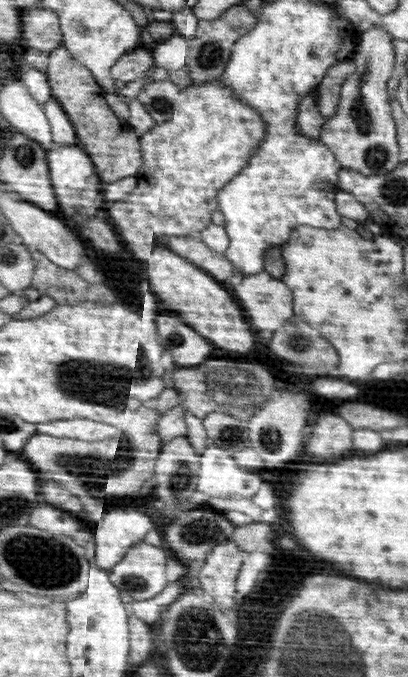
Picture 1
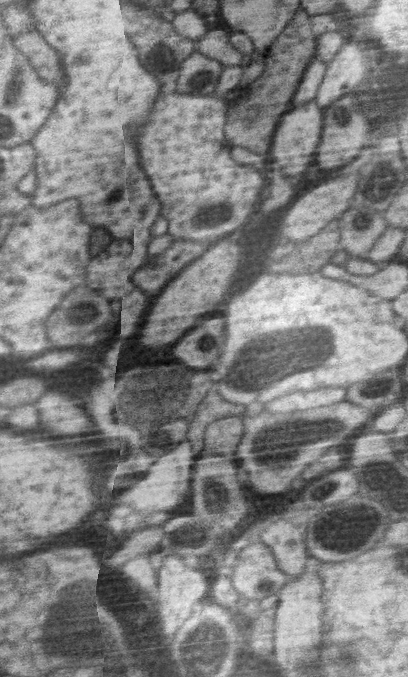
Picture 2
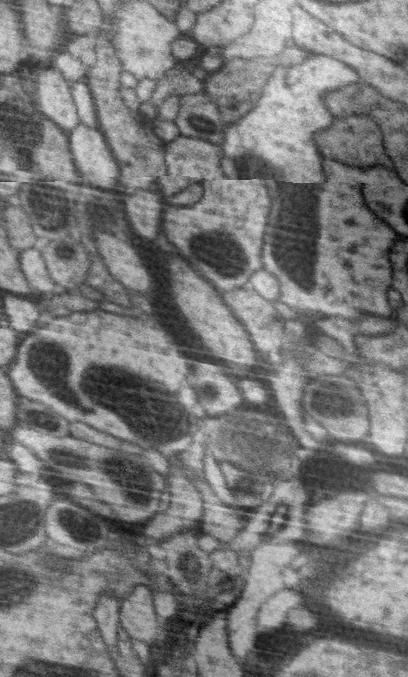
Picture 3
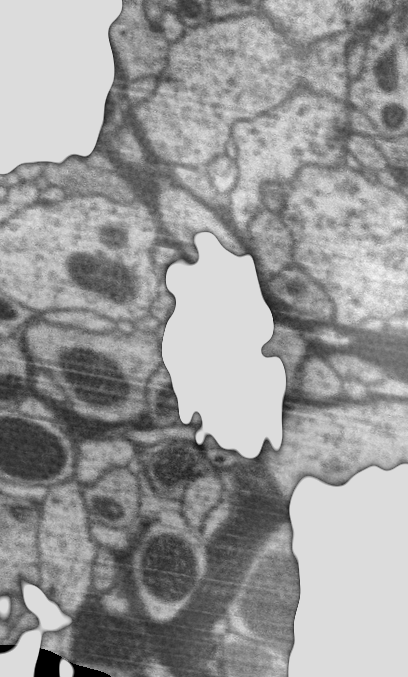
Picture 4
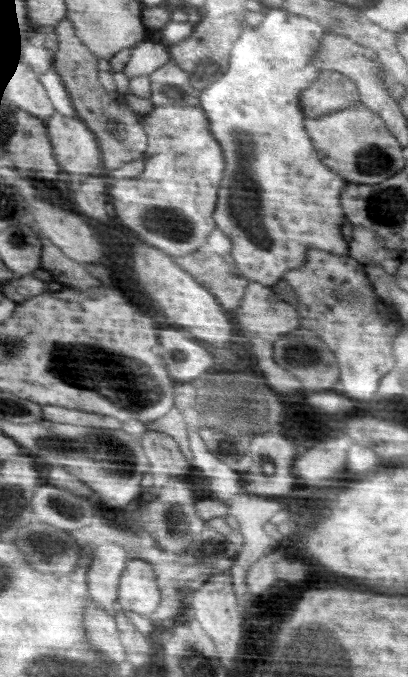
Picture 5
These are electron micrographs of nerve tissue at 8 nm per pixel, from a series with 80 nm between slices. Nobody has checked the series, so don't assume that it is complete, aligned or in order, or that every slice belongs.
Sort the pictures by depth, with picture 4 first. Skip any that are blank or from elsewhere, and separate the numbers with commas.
4, 1, 2, 5, 3

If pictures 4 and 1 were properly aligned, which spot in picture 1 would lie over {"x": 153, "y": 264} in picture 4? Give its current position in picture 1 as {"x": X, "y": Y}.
{"x": 152, "y": 335}

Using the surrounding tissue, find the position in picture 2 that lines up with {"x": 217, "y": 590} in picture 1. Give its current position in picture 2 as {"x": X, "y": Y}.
{"x": 181, "y": 594}

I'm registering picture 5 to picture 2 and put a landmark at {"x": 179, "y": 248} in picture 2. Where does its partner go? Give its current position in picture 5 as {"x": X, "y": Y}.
{"x": 198, "y": 258}

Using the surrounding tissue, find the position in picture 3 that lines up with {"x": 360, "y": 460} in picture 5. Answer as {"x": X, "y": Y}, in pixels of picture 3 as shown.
{"x": 376, "y": 514}

